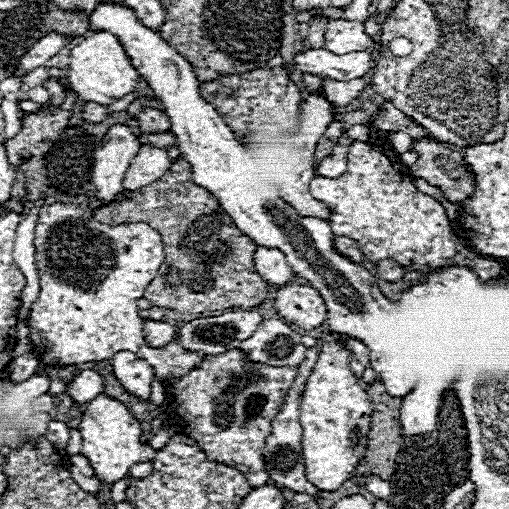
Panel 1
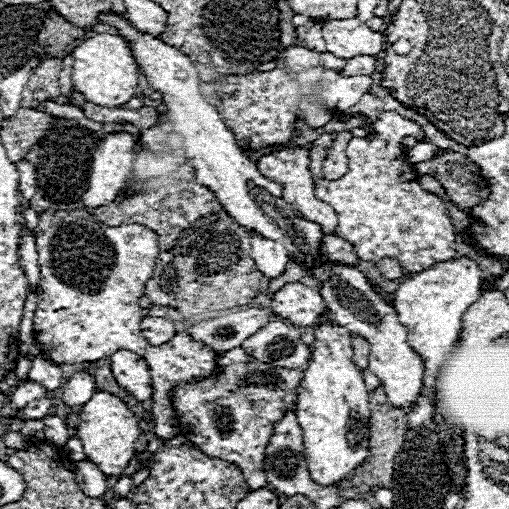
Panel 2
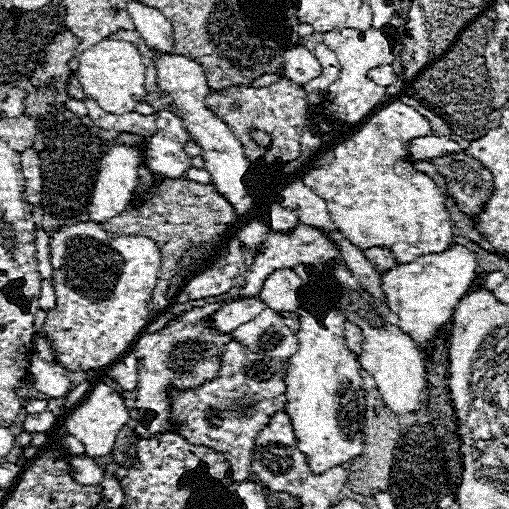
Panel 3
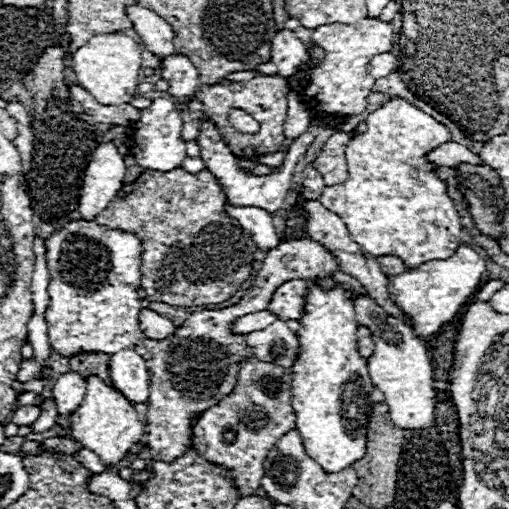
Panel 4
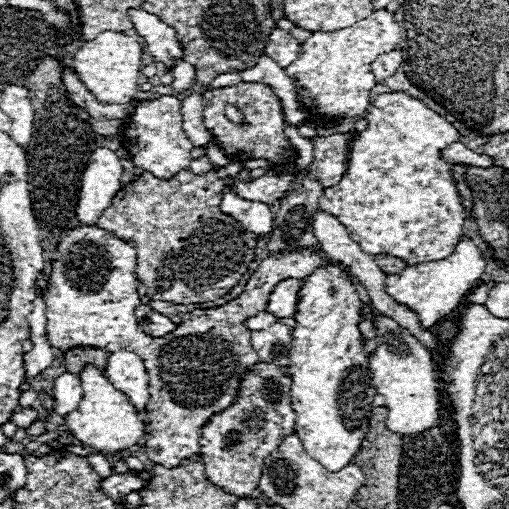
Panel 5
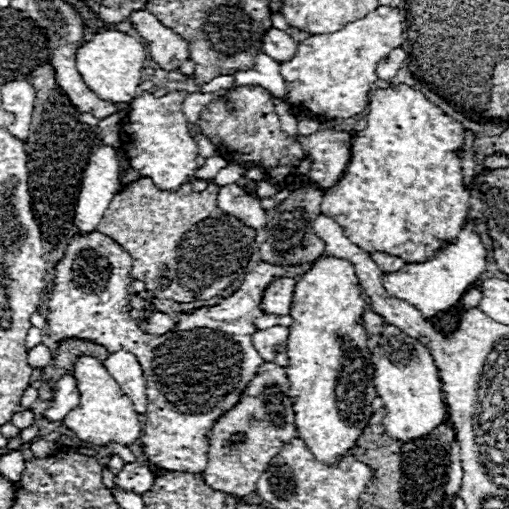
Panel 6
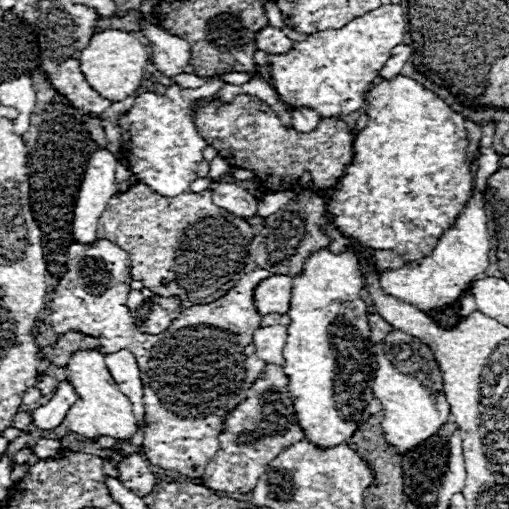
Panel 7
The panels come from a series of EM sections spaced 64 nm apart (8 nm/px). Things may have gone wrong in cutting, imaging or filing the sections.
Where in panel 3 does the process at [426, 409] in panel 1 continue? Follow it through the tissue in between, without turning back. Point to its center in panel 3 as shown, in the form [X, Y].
[423, 294]

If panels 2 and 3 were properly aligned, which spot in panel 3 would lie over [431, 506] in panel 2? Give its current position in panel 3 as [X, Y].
[428, 503]

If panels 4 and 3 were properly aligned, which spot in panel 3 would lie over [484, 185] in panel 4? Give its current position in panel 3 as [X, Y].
[480, 181]

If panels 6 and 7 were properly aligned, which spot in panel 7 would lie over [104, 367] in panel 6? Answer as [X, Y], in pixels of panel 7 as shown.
[104, 367]

